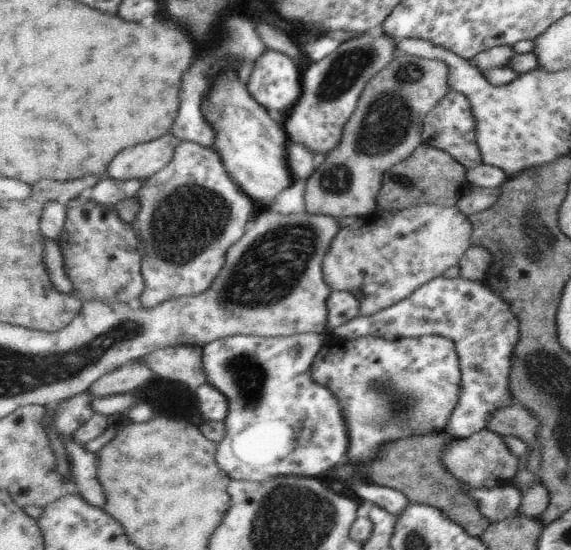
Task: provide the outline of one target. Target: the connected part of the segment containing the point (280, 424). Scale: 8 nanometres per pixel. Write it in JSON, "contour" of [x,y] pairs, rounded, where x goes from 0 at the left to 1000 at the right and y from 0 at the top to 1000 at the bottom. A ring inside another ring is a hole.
{"contour":[[[559,605],[510,609],[510,613],[450,613],[450,609],[419,607],[373,620],[356,635],[359,678],[366,685],[364,696],[370,696],[377,707],[396,718],[403,740],[401,755],[391,765],[396,775],[394,796],[380,809],[384,813],[384,845],[391,845],[394,860],[405,860],[405,873],[419,871],[419,875],[461,878],[461,875],[475,875],[482,867],[503,867],[503,864],[534,864],[534,867],[566,867],[569,864],[569,867],[576,867],[573,860],[583,849],[590,849],[590,845],[597,849],[606,840],[613,824],[613,809],[608,809],[608,805],[613,805],[613,787],[608,787],[611,780],[604,780],[604,765],[601,765],[601,751],[597,751],[597,747],[604,747],[602,738],[583,709],[576,707],[573,700],[559,700],[552,693],[550,682],[552,655],[573,615],[574,611]]]}

